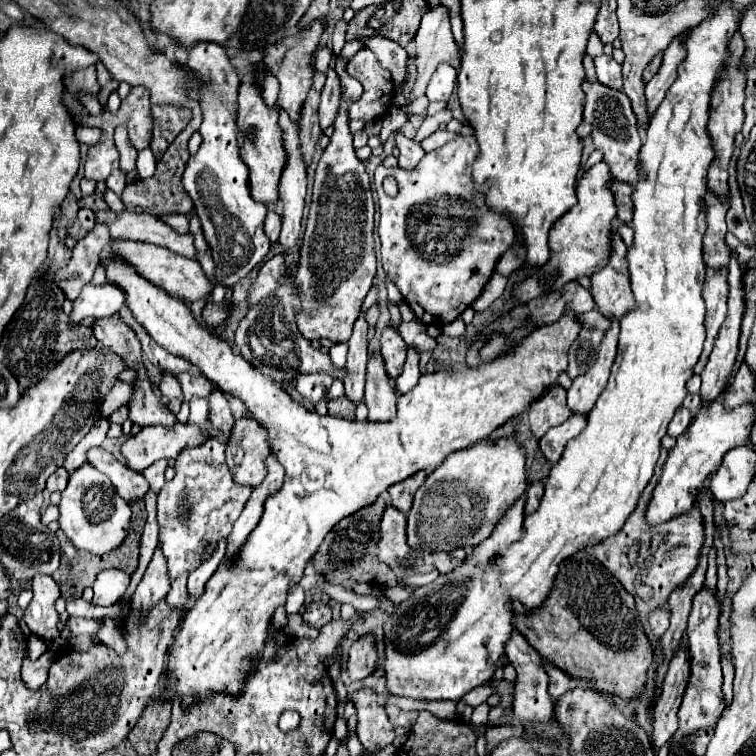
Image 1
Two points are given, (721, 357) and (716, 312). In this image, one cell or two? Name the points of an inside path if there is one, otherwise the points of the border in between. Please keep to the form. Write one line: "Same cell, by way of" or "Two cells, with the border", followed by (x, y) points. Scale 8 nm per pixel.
Two cells, with the border (700, 375), (709, 361), (719, 329), (727, 318), (730, 293), (727, 268)

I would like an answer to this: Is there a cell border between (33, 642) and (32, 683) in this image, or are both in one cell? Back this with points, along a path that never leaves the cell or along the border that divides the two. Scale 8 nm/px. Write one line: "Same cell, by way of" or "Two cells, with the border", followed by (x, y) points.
Two cells, with the border (27, 657), (35, 661), (35, 659), (41, 657), (41, 655), (43, 655), (43, 653), (45, 653), (47, 650)

